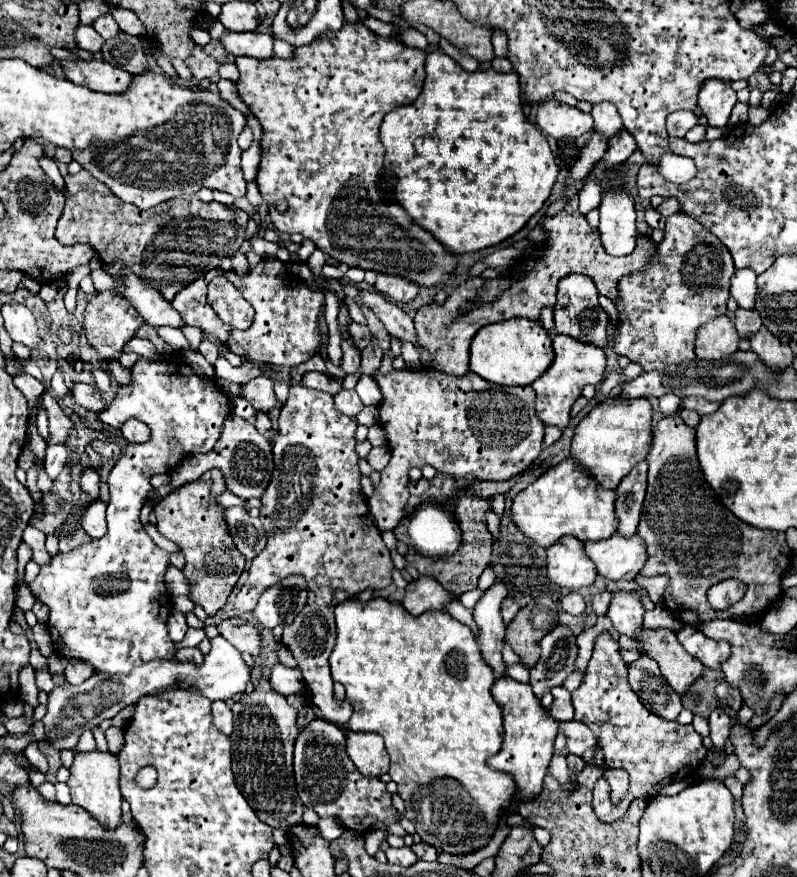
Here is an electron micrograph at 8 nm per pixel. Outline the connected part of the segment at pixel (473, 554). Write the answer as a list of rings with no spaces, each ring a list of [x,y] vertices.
[[[464,477],[458,481],[456,485],[456,499],[454,499],[454,519],[458,521],[460,525],[460,531],[462,531],[462,543],[458,547],[458,551],[454,553],[454,557],[424,557],[420,555],[416,549],[410,549],[406,551],[406,561],[410,565],[414,565],[414,569],[420,573],[420,575],[430,575],[434,577],[436,581],[442,583],[442,587],[452,593],[454,597],[460,597],[464,591],[470,591],[470,589],[476,589],[478,585],[478,577],[480,573],[490,565],[490,559],[492,559],[492,535],[486,527],[486,511],[490,509],[490,503],[488,499],[482,499],[482,497],[476,497],[476,495],[470,495],[470,493],[464,493],[468,487],[472,487],[476,483],[474,477]]]

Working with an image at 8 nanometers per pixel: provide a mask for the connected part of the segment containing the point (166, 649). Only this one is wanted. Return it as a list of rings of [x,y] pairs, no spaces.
[[[180,355],[162,357],[162,359],[144,359],[138,357],[132,367],[132,383],[118,385],[108,411],[100,415],[100,420],[119,429],[121,425],[134,417],[144,421],[152,437],[142,445],[128,445],[126,453],[118,459],[114,469],[108,475],[110,487],[110,505],[106,509],[108,533],[102,539],[92,539],[86,545],[58,553],[50,559],[48,565],[40,567],[38,577],[30,583],[30,591],[36,599],[40,599],[50,609],[48,631],[54,641],[58,655],[66,659],[78,659],[90,663],[96,671],[104,673],[128,673],[132,667],[148,663],[152,659],[174,657],[174,643],[166,629],[166,619],[172,611],[170,593],[164,583],[164,571],[170,565],[168,551],[162,551],[146,533],[140,523],[140,509],[146,503],[148,491],[152,489],[150,477],[158,471],[172,471],[186,455],[192,453],[210,453],[216,441],[222,435],[224,419],[230,415],[230,399],[228,395],[214,383],[204,377],[198,377],[194,369]]]

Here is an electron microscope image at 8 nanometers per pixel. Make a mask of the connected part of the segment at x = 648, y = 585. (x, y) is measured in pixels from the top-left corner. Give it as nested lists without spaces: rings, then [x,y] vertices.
[[[638,575],[636,577],[636,583],[642,585],[648,591],[648,595],[650,595],[650,599],[652,599],[654,605],[660,605],[662,603],[664,589],[668,585],[668,577],[640,577]]]

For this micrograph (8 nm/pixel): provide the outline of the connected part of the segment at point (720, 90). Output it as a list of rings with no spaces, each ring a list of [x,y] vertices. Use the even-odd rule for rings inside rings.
[[[720,79],[706,81],[698,93],[698,107],[702,109],[706,123],[710,127],[726,127],[734,105],[736,105],[736,91]]]

